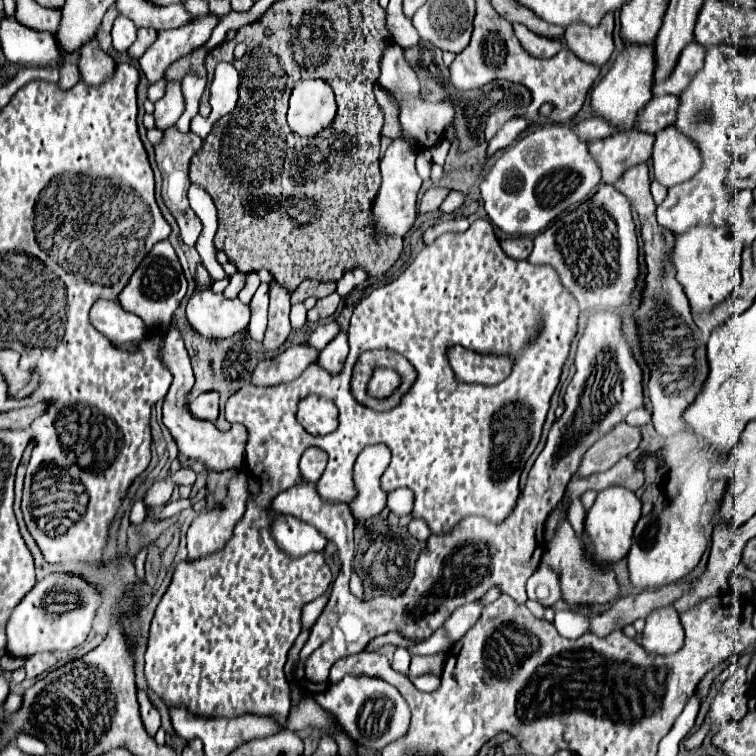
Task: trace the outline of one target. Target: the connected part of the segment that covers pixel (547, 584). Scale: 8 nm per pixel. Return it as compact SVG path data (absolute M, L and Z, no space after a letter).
M541 562L533 576L527 580L527 596L541 602L543 606L555 606L561 600L559 576L555 576L555 572L545 562Z

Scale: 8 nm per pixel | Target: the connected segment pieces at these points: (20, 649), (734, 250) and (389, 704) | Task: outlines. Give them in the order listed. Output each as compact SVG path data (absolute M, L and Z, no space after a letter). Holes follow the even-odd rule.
M51 572L42 581L37 582L29 594L23 596L23 600L13 608L9 622L7 622L7 654L15 658L29 658L37 652L55 652L55 650L73 650L75 646L83 644L91 632L91 624L95 618L95 610L101 604L101 590L97 590L95 584L87 582L79 574L63 572ZM53 588L56 591L68 591L77 594L81 598L81 606L75 610L69 610L65 614L45 614L43 610L43 598Z
M695 226L689 232L677 236L671 258L677 270L677 280L683 286L695 314L711 312L741 286L741 252L743 246L733 236L731 228Z
M347 674L341 682L331 686L329 690L315 696L317 702L333 712L337 722L343 726L345 734L359 742L361 746L381 752L389 742L397 740L407 732L409 726L409 706L401 692L397 692L395 686L385 682L379 676L367 676L367 674Z

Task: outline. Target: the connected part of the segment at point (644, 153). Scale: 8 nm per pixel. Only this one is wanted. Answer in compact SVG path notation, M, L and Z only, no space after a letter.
M631 128L629 132L611 134L605 140L589 142L589 152L601 166L603 182L615 182L627 168L649 160L653 142L655 136Z

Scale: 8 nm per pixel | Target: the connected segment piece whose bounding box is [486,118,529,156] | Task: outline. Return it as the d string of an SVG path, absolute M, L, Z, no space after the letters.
M513 118L509 120L491 140L489 140L487 145L486 154L488 156L493 156L497 150L503 150L507 146L511 146L515 142L515 138L529 126L529 122L525 118Z

